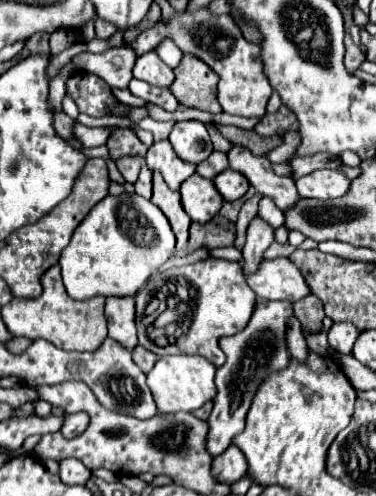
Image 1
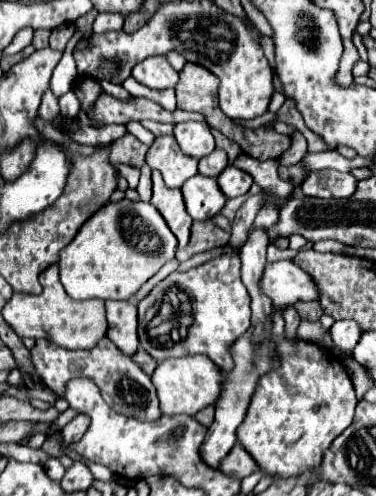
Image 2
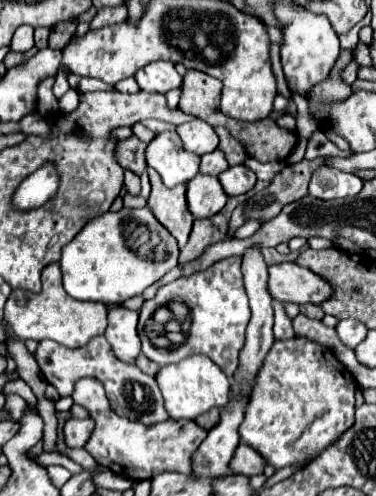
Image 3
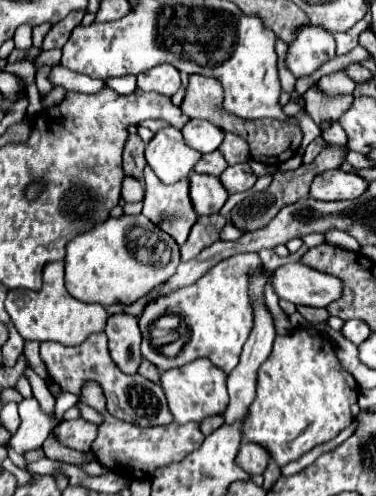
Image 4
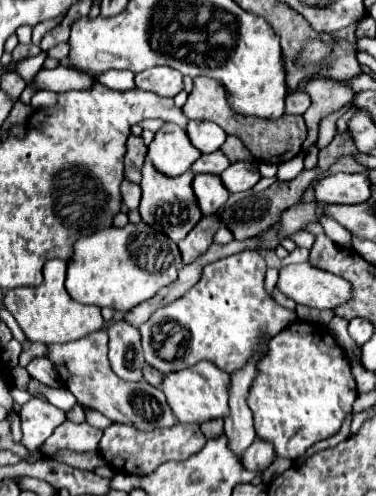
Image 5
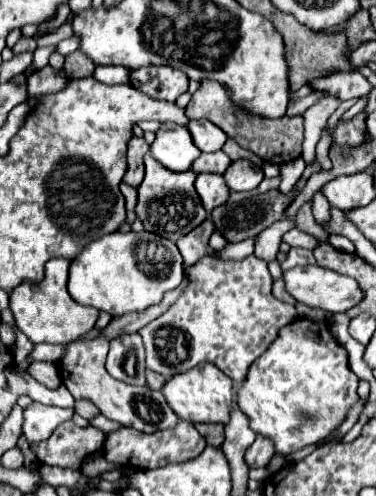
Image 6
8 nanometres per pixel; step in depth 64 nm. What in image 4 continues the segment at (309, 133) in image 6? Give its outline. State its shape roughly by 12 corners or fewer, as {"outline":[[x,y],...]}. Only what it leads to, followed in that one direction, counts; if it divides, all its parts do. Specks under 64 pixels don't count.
{"outline":[[344,72],[322,76],[318,90],[328,96],[352,94],[356,82]]}

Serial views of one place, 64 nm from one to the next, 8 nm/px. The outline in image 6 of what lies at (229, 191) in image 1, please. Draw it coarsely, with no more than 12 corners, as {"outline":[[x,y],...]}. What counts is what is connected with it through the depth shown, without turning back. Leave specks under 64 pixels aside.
{"outline":[[236,160],[224,172],[230,190],[256,190],[262,168]]}

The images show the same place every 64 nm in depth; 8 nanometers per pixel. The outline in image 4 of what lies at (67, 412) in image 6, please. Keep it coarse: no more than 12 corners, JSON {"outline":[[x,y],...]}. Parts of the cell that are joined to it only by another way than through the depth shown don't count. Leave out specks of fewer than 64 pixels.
{"outline":[[36,398],[18,404],[22,424],[10,438],[10,460],[24,468],[22,454],[40,448],[58,426]]}

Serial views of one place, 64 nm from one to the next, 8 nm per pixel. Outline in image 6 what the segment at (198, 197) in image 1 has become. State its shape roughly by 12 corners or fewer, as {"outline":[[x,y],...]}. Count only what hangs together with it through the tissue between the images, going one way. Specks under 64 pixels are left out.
{"outline":[[198,174],[196,190],[208,212],[230,194],[224,178]]}

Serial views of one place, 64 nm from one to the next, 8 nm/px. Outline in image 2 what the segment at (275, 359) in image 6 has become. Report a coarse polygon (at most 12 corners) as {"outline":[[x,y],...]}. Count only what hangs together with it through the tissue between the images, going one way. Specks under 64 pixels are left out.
{"outline":[[276,342],[236,434],[262,472],[308,474],[352,424],[346,366]]}

